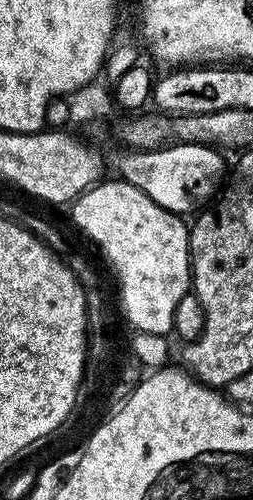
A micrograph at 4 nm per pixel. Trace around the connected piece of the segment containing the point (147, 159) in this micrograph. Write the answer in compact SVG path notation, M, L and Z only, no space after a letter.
M180 142L148 150L125 150L117 160L116 175L131 186L143 190L143 194L147 194L151 202L163 206L163 210L178 214L196 213L204 209L226 183L227 164L225 168L225 160L217 152L220 151L208 144Z

